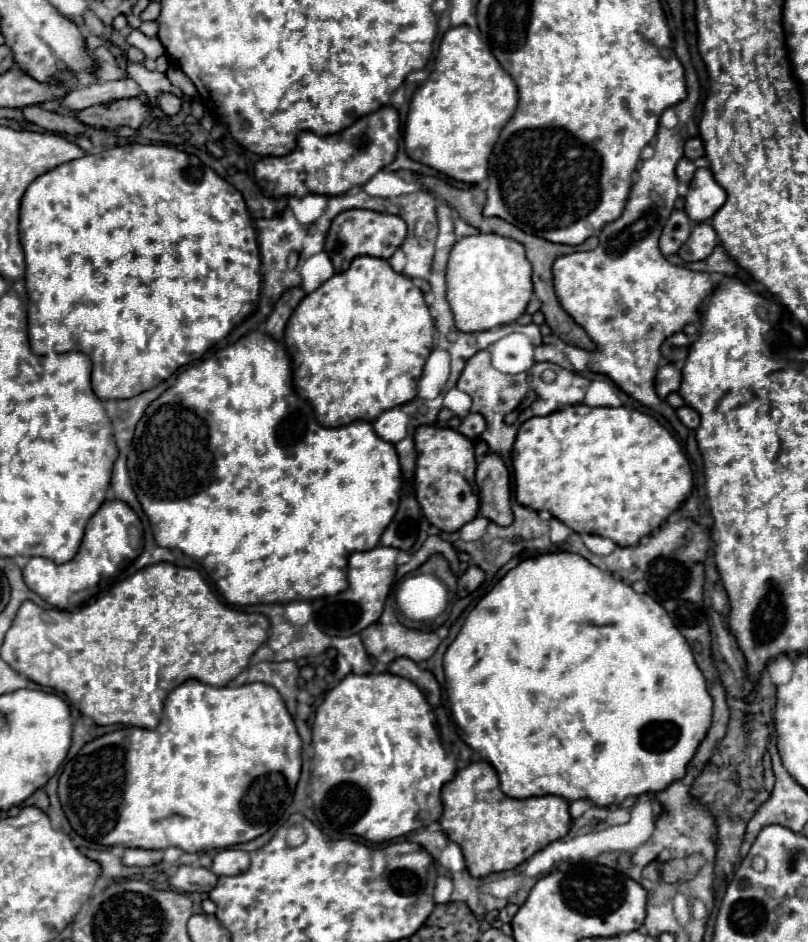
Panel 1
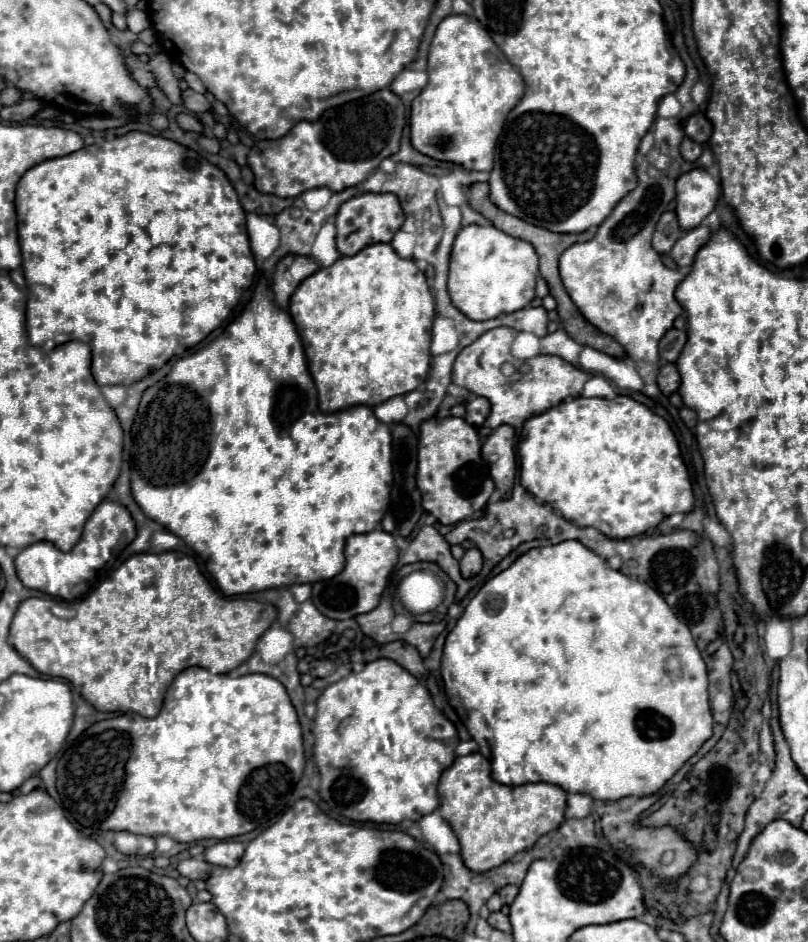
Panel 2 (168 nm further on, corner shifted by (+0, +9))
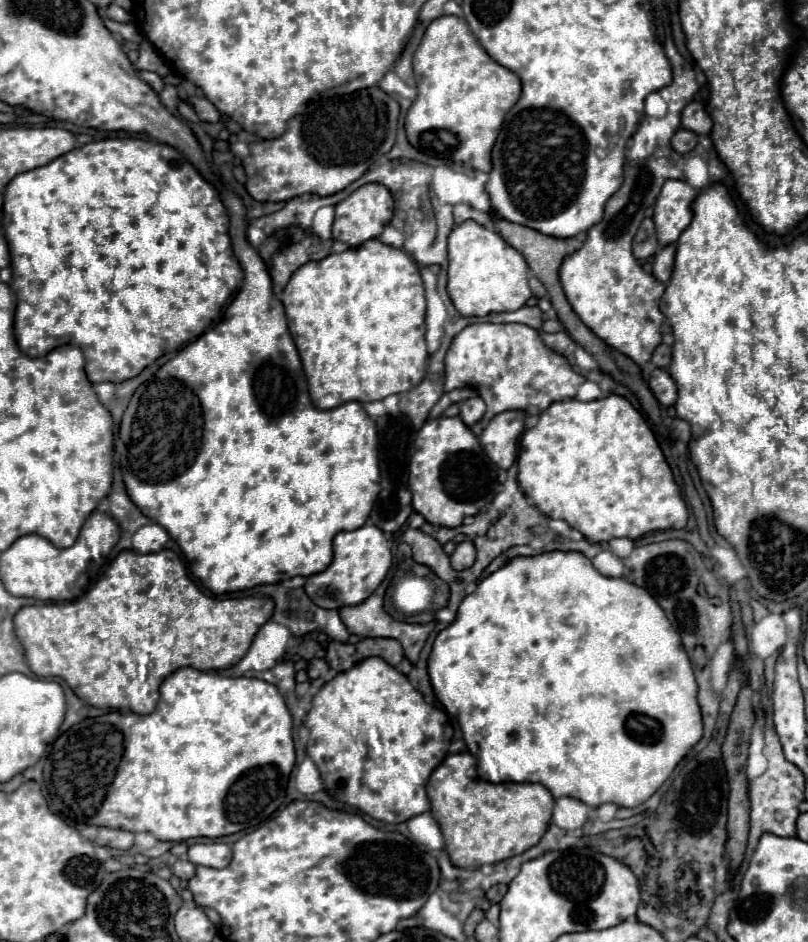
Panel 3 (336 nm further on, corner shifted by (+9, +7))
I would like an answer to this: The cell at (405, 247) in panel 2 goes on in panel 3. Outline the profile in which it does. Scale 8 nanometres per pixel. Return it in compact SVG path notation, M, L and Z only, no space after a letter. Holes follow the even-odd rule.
M391 221L389 225L385 227L385 231L377 237L381 243L387 243L387 245L391 245L391 247L403 247L403 243L405 243L405 235L401 233L401 231L397 231L393 225L391 225Z

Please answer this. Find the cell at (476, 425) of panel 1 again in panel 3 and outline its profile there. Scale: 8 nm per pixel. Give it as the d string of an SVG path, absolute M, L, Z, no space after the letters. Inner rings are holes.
M471 397L467 401L461 401L459 403L459 409L461 409L459 417L465 421L465 425L471 427L473 423L481 421L481 417L485 413L485 403L483 403L481 397Z

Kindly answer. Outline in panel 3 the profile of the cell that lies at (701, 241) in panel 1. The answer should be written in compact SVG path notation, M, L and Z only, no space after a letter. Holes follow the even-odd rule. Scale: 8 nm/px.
M675 245L661 247L653 261L653 277L661 283L667 283L673 273L673 261L675 261Z

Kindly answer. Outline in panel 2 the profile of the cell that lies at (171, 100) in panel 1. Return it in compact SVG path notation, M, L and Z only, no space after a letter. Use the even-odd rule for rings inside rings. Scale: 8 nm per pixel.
M184 89L182 91L182 105L190 111L190 113L204 113L210 109L210 103L206 101L204 95L192 91L192 89Z

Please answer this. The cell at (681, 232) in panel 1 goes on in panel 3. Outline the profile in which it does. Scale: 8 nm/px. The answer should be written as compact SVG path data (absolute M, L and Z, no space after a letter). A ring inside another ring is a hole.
M643 219L637 235L633 237L633 255L637 259L647 259L659 249L657 237L655 237L655 225L651 219Z

